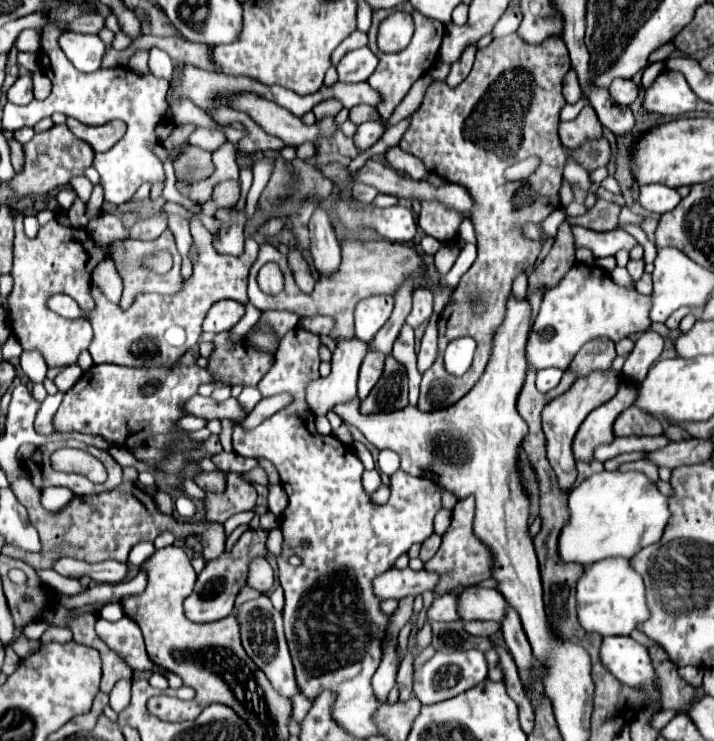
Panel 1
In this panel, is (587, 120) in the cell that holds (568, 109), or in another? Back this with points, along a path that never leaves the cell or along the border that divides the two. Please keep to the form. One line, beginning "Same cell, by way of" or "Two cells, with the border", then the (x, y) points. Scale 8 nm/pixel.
Two cells, with the border (560, 123), (574, 120), (581, 113), (581, 110), (585, 107), (585, 104), (587, 102)

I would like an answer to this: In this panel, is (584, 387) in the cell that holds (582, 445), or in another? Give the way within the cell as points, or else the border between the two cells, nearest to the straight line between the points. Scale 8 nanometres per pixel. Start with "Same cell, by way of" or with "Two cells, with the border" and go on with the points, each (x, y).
Two cells, with the border (576, 462), (572, 453), (572, 443), (577, 430), (579, 430), (585, 418), (593, 410), (596, 410), (599, 406), (613, 398), (623, 378)

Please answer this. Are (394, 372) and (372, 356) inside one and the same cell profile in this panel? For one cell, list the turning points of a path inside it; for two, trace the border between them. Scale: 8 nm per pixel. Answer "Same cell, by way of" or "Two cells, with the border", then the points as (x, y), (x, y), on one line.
Two cells, with the border (360, 400), (367, 398), (375, 384), (379, 381), (379, 378), (383, 375), (386, 355)

